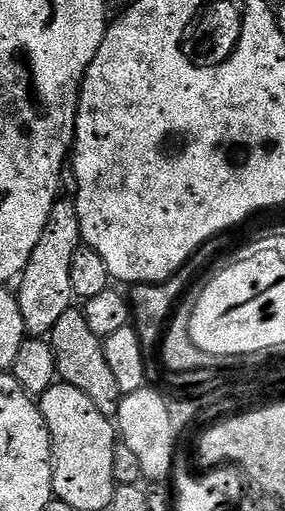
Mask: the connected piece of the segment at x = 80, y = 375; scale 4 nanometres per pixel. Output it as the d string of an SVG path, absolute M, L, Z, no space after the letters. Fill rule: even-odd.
M77 307L63 311L59 323L55 323L53 330L47 334L47 340L55 351L58 378L66 385L79 387L79 391L83 391L83 395L87 395L87 399L91 399L105 417L116 418L123 395L111 366L107 364L105 342L95 335L95 331L91 331L91 327L87 327L84 312Z

